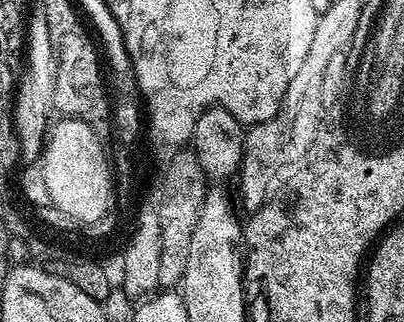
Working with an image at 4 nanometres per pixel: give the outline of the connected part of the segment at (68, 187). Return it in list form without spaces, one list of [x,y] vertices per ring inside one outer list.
[[[67,118],[52,123],[45,139],[45,168],[49,180],[46,191],[52,193],[51,206],[57,207],[60,212],[67,212],[72,220],[83,224],[100,223],[109,205],[115,202],[109,188],[109,178],[103,176],[101,150],[93,143],[95,133],[80,119]]]

